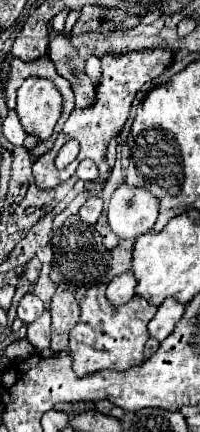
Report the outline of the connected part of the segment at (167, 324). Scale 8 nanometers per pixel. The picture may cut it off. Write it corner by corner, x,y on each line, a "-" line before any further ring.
172,297
164,299
164,303
158,307
158,313
154,315
154,319
148,325
148,331
152,337
156,337
158,341
164,341
176,327
176,323
182,319
184,313
184,305
174,301

